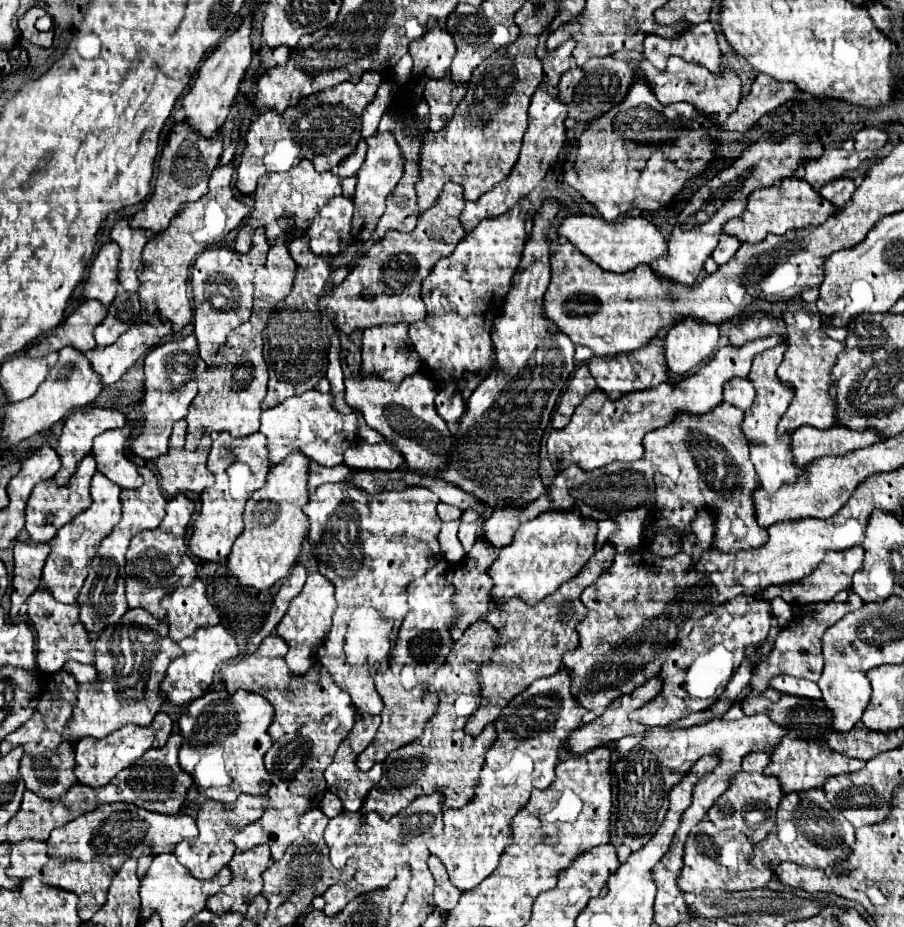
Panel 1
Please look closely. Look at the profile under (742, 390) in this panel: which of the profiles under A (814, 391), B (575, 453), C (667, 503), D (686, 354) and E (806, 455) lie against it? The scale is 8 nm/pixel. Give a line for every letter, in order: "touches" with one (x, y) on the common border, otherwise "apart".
A: apart
B: touches (728, 382)
C: touches (734, 406)
D: apart
E: apart

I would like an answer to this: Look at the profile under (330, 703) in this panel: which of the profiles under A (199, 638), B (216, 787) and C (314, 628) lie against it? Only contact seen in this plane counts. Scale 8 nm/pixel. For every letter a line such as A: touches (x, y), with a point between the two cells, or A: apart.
A: touches (228, 659)
B: touches (266, 699)
C: touches (285, 656)

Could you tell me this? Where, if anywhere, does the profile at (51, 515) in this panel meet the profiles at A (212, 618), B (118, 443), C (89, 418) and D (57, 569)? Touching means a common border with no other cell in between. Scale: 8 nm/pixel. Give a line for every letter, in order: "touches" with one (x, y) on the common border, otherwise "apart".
A: apart
B: touches (95, 459)
C: touches (72, 474)
D: touches (83, 511)

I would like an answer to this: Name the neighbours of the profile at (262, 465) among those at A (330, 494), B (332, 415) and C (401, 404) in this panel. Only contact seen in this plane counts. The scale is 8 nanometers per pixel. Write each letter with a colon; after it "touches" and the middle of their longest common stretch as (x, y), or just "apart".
A: apart
B: touches (266, 445)
C: apart

